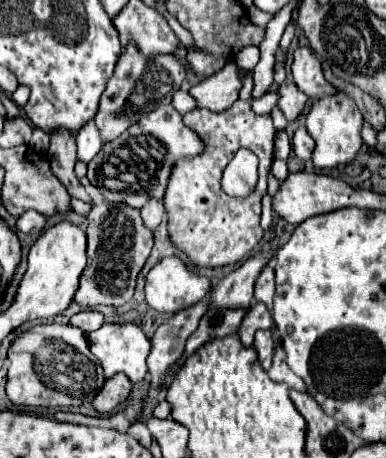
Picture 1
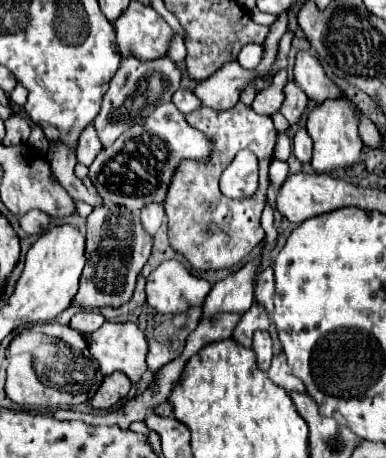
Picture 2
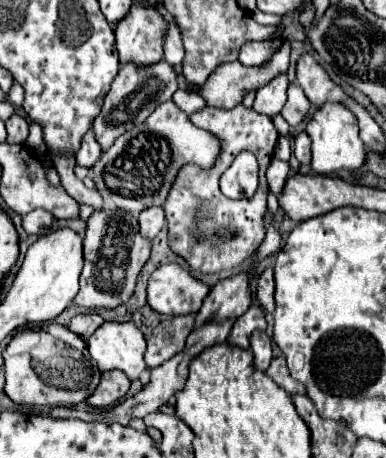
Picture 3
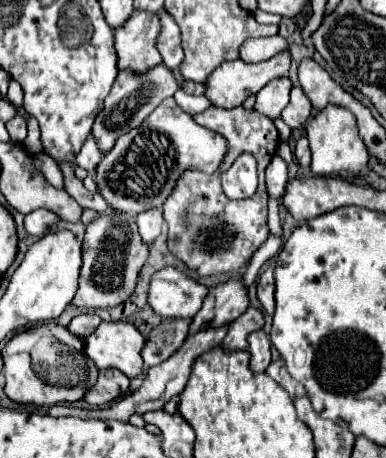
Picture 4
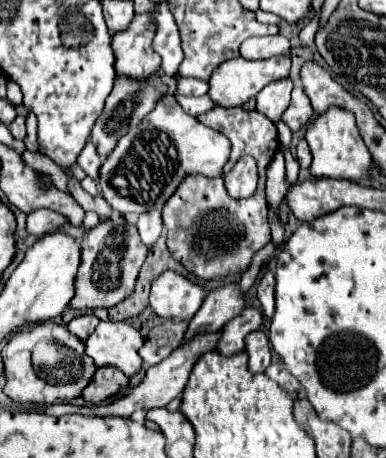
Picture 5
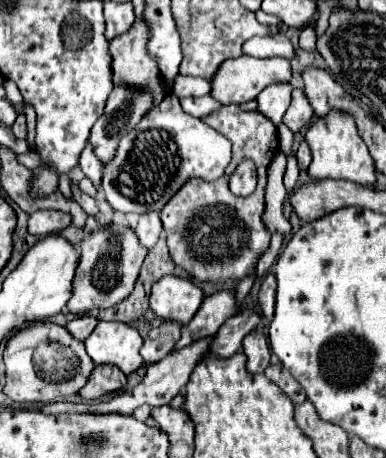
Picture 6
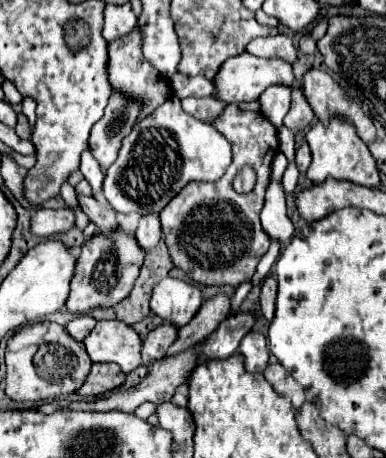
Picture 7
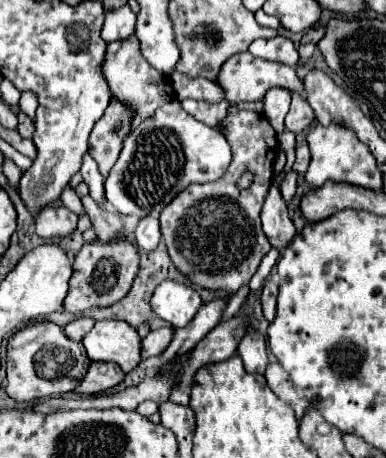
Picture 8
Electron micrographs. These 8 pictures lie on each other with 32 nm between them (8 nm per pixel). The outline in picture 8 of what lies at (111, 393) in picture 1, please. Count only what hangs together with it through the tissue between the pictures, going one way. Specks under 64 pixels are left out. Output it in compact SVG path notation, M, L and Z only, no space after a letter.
M92 362L86 378L74 392L82 394L82 396L94 396L94 394L102 394L102 392L118 386L122 380L124 380L124 372L120 370L118 364Z

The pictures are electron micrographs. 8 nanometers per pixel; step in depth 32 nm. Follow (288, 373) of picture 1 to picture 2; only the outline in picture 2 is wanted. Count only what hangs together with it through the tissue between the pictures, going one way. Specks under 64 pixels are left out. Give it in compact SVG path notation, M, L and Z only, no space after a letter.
M278 352L274 358L272 358L272 366L268 370L268 378L280 386L284 386L288 392L290 390L296 390L296 392L304 392L304 384L300 378L292 376L288 364L286 364L286 356L284 352Z

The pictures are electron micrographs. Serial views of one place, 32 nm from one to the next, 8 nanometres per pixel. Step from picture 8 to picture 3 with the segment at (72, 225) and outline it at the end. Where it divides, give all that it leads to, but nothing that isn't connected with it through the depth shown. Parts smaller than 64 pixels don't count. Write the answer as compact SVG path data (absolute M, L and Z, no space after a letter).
M32 210L28 212L24 218L22 218L22 228L28 232L28 234L36 234L36 236L42 236L50 224L54 222L54 216L44 212L44 210Z

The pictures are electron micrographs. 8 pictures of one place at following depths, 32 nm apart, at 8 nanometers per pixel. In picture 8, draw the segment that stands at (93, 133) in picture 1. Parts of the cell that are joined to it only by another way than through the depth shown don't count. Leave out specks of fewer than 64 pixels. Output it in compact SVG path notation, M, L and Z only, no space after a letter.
M84 154L80 174L84 176L84 182L90 186L90 196L92 196L100 206L104 206L104 176L100 174L98 164L96 164L96 160L94 160L90 154Z

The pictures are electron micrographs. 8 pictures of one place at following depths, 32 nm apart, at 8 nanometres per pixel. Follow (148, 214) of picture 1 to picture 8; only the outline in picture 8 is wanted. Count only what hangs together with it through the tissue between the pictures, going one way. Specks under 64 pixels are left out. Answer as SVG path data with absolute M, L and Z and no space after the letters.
M144 216L136 228L136 244L144 252L156 250L160 242L160 224L154 216Z

